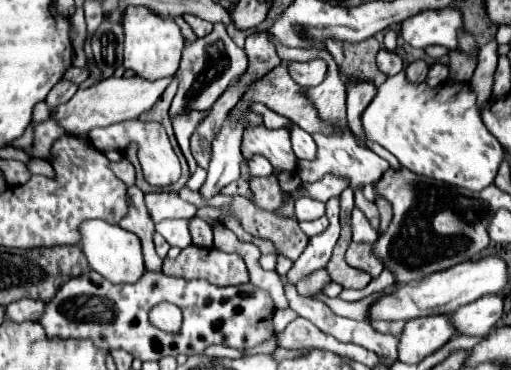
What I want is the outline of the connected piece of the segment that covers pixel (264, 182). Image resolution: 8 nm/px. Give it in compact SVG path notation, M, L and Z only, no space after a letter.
M271 175L271 177L255 177L251 179L251 191L253 191L253 203L265 211L275 211L283 197L287 193L281 191L279 183L277 183L277 177Z

